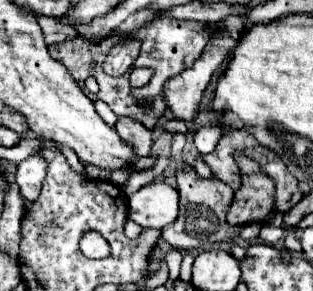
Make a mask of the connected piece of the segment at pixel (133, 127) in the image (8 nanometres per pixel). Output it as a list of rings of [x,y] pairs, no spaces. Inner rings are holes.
[[[125,116],[117,118],[117,134],[135,146],[137,156],[149,156],[151,154],[151,130],[145,128],[137,120],[129,120]]]

